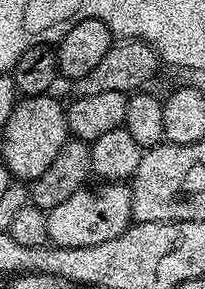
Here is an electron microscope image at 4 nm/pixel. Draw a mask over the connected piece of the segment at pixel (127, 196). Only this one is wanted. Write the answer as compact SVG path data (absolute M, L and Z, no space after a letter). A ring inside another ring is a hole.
M98 182L94 185L86 185L79 189L79 193L74 193L72 197L67 197L63 205L55 205L47 213L47 233L49 243L55 247L86 247L87 245L99 245L99 241L111 241L111 237L119 237L131 226L133 210L131 209L131 190L125 183Z

